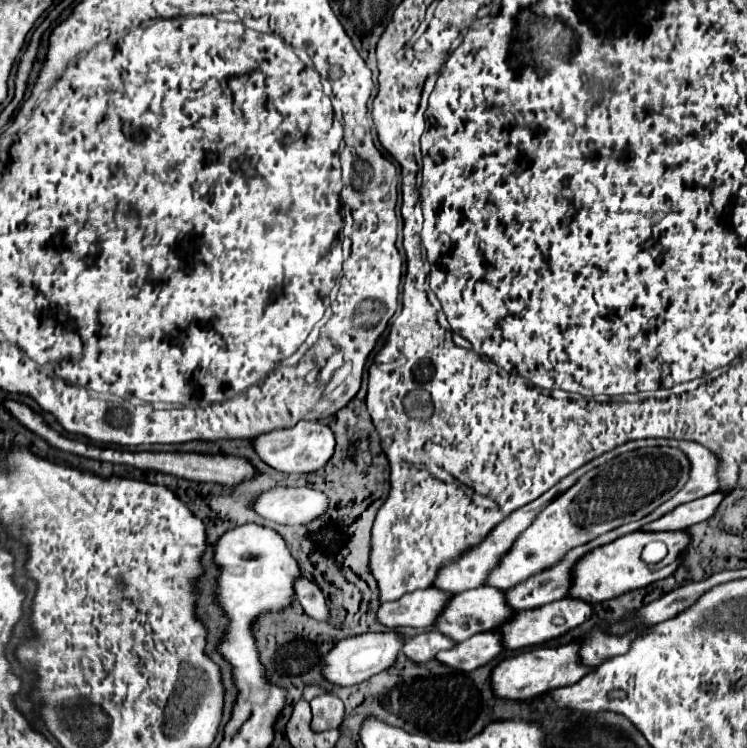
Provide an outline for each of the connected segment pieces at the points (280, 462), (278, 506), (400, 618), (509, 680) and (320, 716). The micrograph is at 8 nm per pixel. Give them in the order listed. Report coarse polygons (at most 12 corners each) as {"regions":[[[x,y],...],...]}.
{"regions":[[[302,421],[254,439],[282,473],[312,473],[332,459],[330,427]],[[310,487],[262,493],[252,507],[282,525],[308,525],[330,501]],[[438,587],[382,603],[386,627],[430,627],[454,595]],[[580,645],[540,647],[492,673],[498,697],[530,699],[596,667]],[[336,695],[310,701],[312,731],[336,729],[344,703]]]}

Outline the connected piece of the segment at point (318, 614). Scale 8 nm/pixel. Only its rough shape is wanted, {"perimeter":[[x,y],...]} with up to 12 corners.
{"perimeter":[[302,577],[296,599],[310,617],[332,621],[324,593]]}

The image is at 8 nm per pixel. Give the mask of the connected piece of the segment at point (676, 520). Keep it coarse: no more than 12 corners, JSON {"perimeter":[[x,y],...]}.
{"perimeter":[[726,493],[678,505],[644,525],[646,531],[676,531],[708,521]]}

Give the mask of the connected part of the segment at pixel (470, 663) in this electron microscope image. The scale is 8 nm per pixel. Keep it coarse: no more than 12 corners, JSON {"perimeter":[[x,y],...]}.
{"perimeter":[[484,631],[436,655],[474,671],[504,651],[498,631]]}

